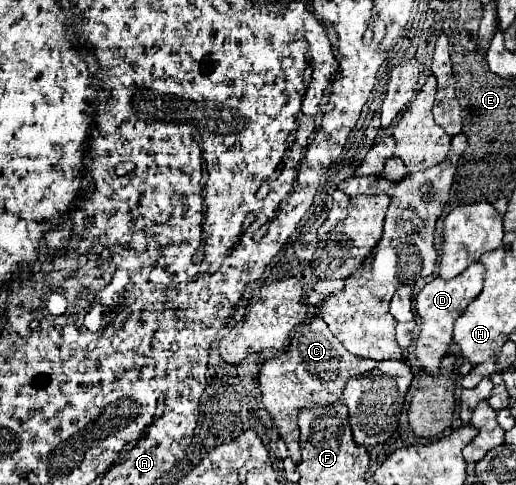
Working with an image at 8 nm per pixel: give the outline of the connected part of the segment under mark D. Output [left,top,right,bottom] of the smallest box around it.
[415,264,483,374]

